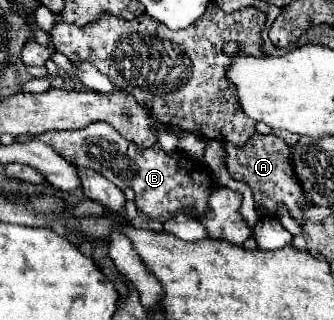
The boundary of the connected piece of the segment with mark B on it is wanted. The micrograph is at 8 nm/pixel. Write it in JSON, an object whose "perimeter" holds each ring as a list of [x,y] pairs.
{"perimeter":[[[96,122],[82,130],[52,130],[38,136],[38,140],[48,142],[68,164],[84,166],[96,170],[120,190],[132,188],[136,194],[136,206],[150,218],[166,222],[168,218],[186,210],[190,216],[200,216],[206,208],[208,196],[216,188],[208,178],[206,170],[196,170],[196,162],[188,160],[184,154],[166,154],[158,144],[148,150],[140,150],[136,144],[122,138],[112,126]]]}

